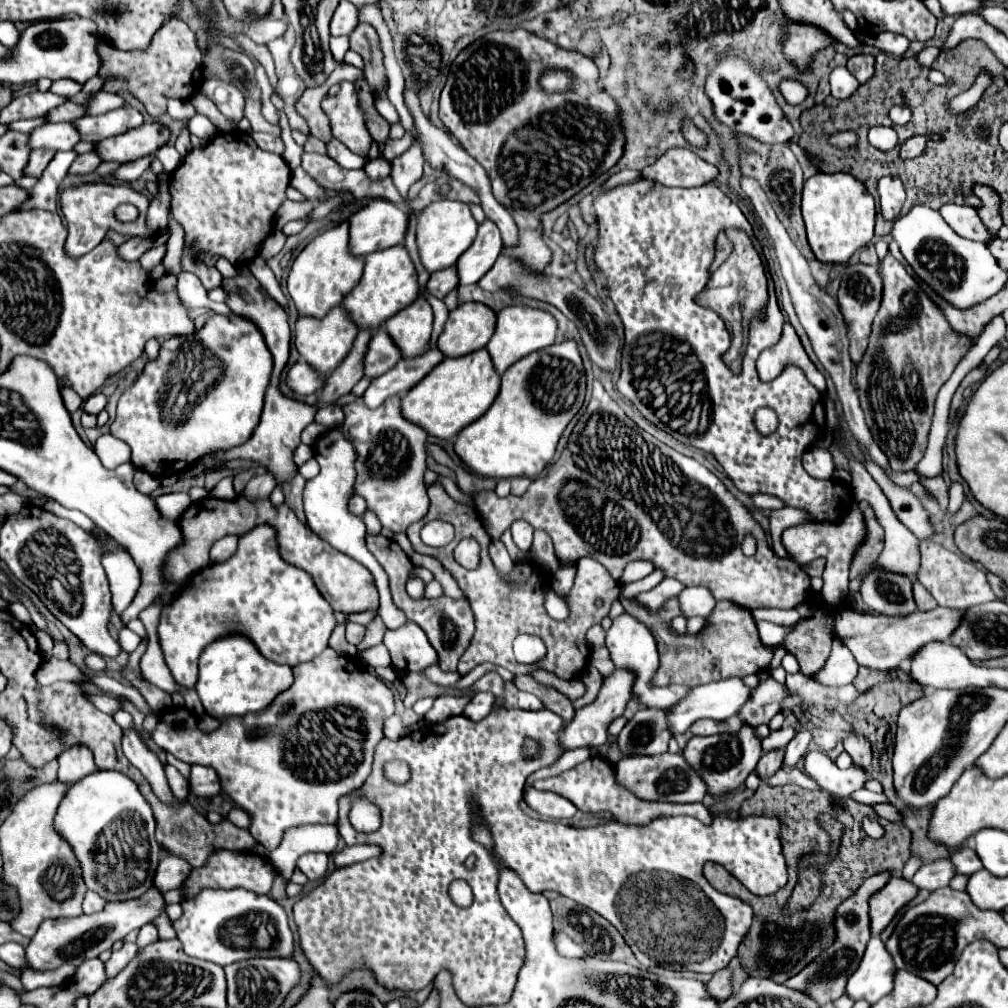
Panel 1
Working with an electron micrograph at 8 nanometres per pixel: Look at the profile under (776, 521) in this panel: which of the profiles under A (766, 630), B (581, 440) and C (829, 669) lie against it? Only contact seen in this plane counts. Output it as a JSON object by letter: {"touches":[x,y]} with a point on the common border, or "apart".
{"A":"apart","B":{"touches":[777,555]},"C":"apart"}

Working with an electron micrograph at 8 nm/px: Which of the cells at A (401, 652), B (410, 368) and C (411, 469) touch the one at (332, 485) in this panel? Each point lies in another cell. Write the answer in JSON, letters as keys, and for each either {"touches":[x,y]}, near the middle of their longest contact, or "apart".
{"A":{"touches":[399,627]},"B":"apart","C":{"touches":[355,457]}}

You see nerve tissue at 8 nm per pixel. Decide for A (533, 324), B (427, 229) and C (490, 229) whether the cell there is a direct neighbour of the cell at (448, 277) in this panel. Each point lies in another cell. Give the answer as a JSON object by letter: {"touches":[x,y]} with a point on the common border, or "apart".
{"A":"apart","B":{"touches":[442,269]},"C":{"touches":[457,274]}}

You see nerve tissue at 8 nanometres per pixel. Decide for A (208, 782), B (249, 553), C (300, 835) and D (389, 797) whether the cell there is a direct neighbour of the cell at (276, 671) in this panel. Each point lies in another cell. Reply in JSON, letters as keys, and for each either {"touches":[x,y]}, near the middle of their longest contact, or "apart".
{"A":"apart","B":{"touches":[252,645]},"C":"apart","D":"apart"}

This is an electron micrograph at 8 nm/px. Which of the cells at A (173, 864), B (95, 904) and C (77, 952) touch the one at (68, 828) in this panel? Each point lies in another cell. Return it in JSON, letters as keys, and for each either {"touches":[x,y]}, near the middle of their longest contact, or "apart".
{"A":{"touches":[155,870]},"B":{"touches":[97,895]},"C":{"touches":[130,898]}}

